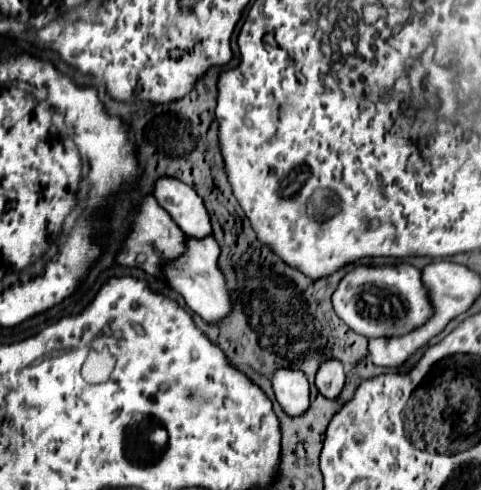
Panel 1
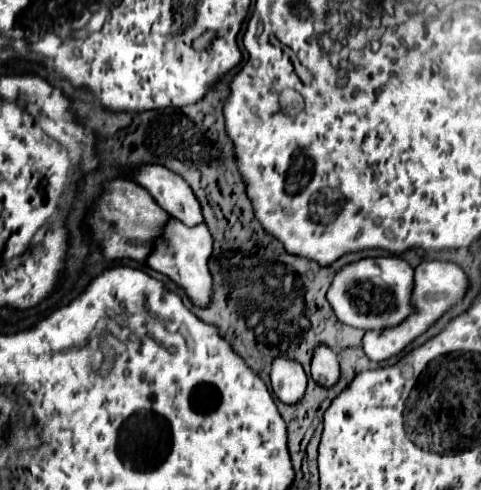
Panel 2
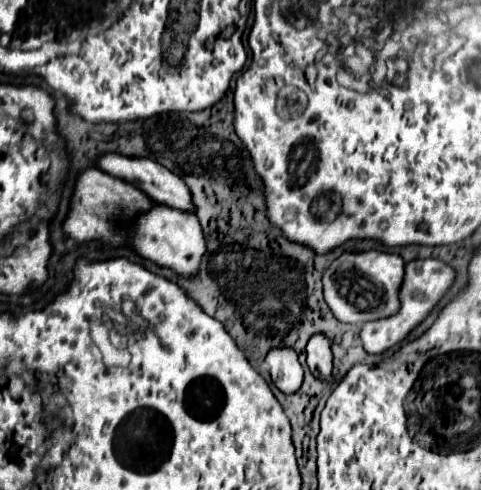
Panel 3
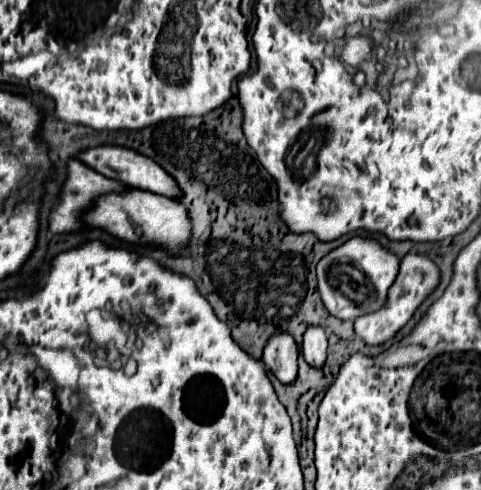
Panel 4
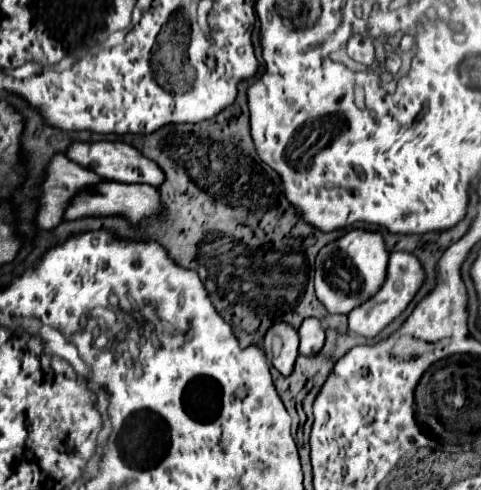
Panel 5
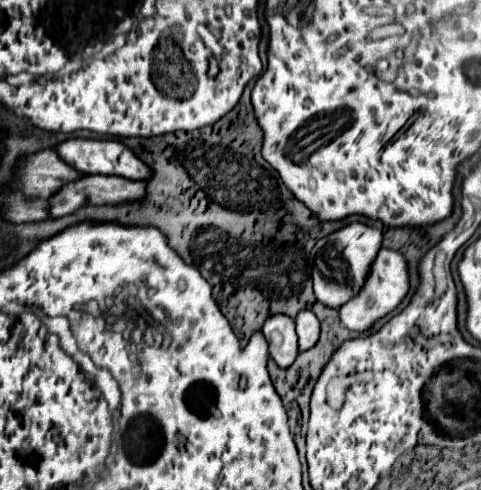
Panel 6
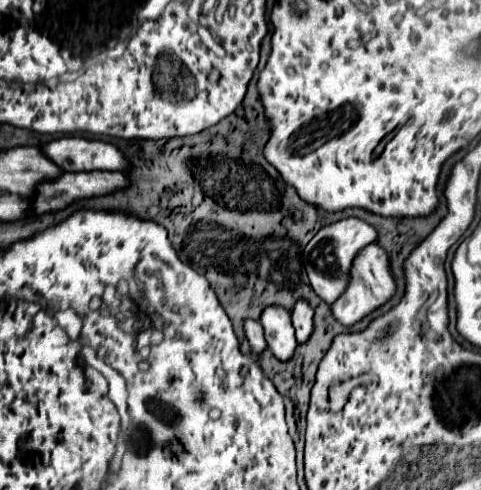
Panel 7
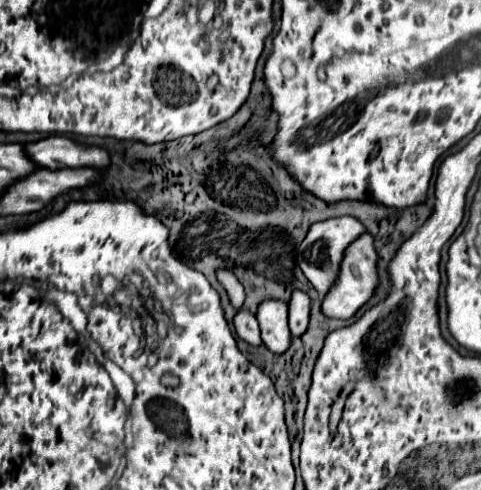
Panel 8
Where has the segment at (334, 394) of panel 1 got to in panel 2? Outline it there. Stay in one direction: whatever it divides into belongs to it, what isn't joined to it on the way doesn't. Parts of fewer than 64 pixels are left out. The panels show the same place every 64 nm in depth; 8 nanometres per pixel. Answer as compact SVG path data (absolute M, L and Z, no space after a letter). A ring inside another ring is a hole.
M318 346L312 358L312 378L324 388L332 388L340 380L338 356L328 346Z

